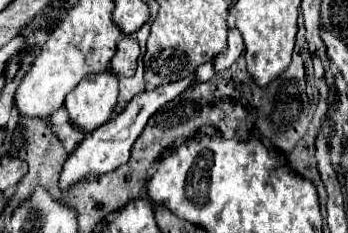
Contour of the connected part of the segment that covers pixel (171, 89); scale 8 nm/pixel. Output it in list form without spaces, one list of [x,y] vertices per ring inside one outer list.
[[[195,75],[191,77],[185,77],[183,81],[175,81],[175,83],[167,83],[167,85],[159,85],[155,87],[153,91],[143,91],[139,93],[137,97],[133,97],[127,107],[111,121],[107,121],[107,125],[101,125],[99,129],[95,129],[95,133],[89,133],[81,145],[71,153],[71,157],[67,159],[67,163],[63,165],[63,171],[61,171],[61,187],[67,189],[71,183],[87,177],[87,175],[99,175],[99,173],[109,173],[121,165],[125,165],[129,161],[129,153],[131,153],[131,147],[135,143],[135,139],[141,135],[143,127],[147,125],[149,117],[159,109],[163,107],[167,101],[175,99],[177,95],[181,95],[183,91],[187,91],[189,87],[195,85]]]

